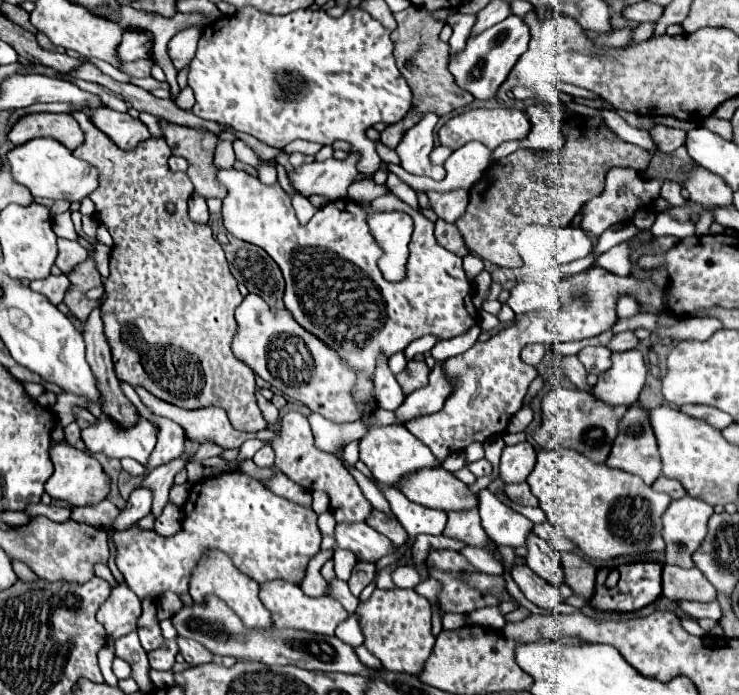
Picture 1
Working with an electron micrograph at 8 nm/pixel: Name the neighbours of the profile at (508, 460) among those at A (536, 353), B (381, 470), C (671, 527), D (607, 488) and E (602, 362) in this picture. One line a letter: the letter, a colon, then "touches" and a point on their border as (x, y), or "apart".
A: apart
B: apart
C: apart
D: touches (533, 468)
E: apart

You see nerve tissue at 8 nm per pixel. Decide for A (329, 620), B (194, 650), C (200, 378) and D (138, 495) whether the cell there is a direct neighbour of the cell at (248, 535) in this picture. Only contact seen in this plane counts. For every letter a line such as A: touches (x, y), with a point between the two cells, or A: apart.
A: touches (281, 579)
B: apart
C: apart
D: touches (124, 529)

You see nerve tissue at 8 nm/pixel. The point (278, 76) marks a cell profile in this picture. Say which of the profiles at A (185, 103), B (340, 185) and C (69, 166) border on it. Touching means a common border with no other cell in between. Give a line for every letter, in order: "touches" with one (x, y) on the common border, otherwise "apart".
A: touches (194, 96)
B: touches (357, 161)
C: apart

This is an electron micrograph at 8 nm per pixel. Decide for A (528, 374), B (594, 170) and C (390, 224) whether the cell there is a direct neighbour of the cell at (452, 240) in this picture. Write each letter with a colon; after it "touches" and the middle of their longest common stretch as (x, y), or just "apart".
A: apart
B: touches (463, 238)
C: apart

